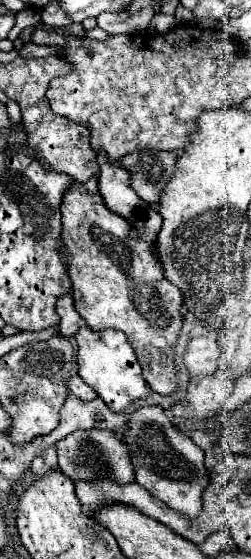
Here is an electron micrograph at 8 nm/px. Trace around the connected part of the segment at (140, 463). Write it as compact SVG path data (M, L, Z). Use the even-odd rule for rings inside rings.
M141 406L141 408L133 410L127 416L127 426L125 426L125 432L121 434L121 440L125 442L125 446L131 454L131 464L135 466L137 484L141 484L145 490L149 490L155 498L163 500L175 512L181 512L189 518L195 518L201 512L201 492L209 484L209 474L203 466L203 450L189 436L185 436L175 426L175 422L171 422L171 418L165 414L165 410L161 406Z

